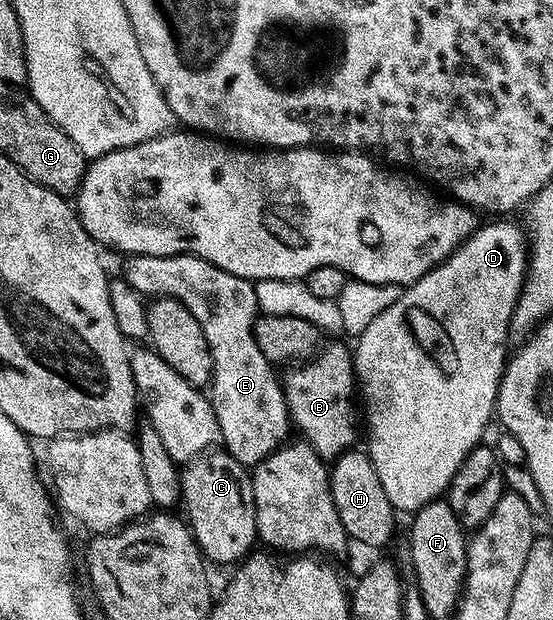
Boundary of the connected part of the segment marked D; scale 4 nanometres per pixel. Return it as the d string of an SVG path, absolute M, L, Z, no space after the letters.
M495 219L492 225L480 224L446 261L430 269L421 280L406 286L400 292L399 301L393 303L393 307L381 311L381 315L377 315L377 319L373 319L373 323L369 323L369 327L365 327L365 331L354 342L355 380L358 392L361 394L361 405L365 410L365 441L367 437L365 452L377 471L377 479L381 479L381 487L385 487L385 495L389 495L389 503L397 511L403 512L404 509L407 515L411 515L426 507L430 501L440 500L451 488L451 481L457 475L461 463L471 454L475 446L484 440L483 432L486 431L487 424L493 421L493 414L497 409L499 384L503 381L503 370L509 360L507 333L512 332L513 311L517 307L523 283L527 279L528 264L528 238L524 230L522 233L511 219Z

